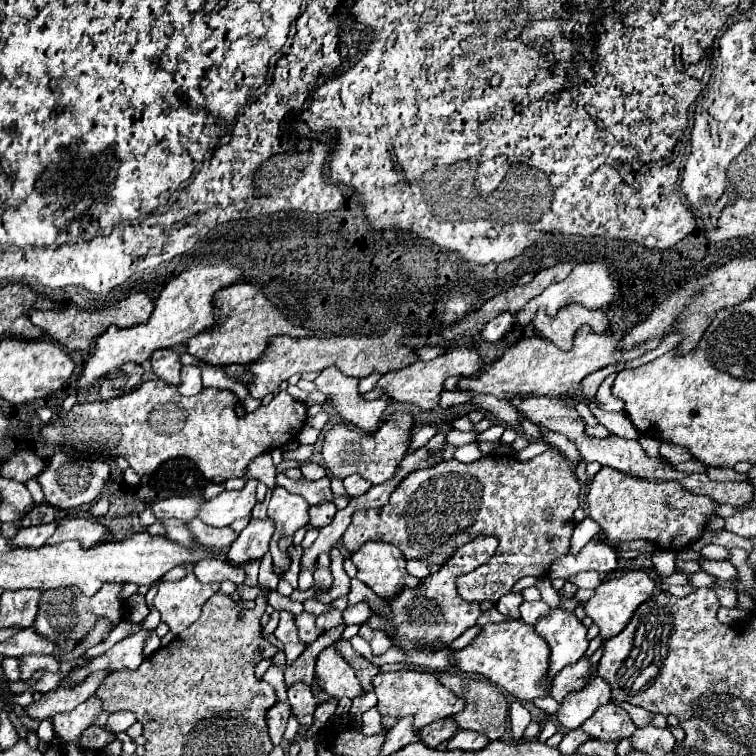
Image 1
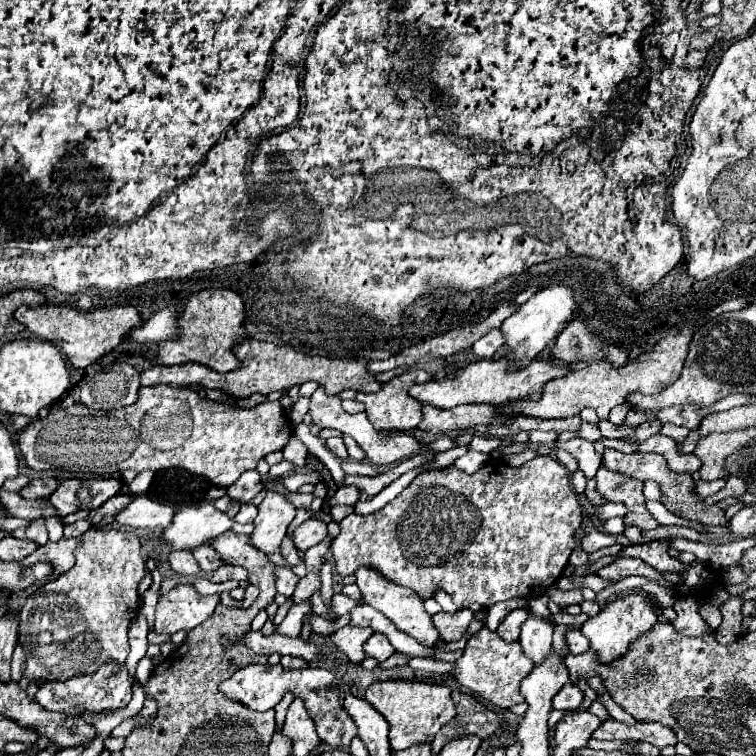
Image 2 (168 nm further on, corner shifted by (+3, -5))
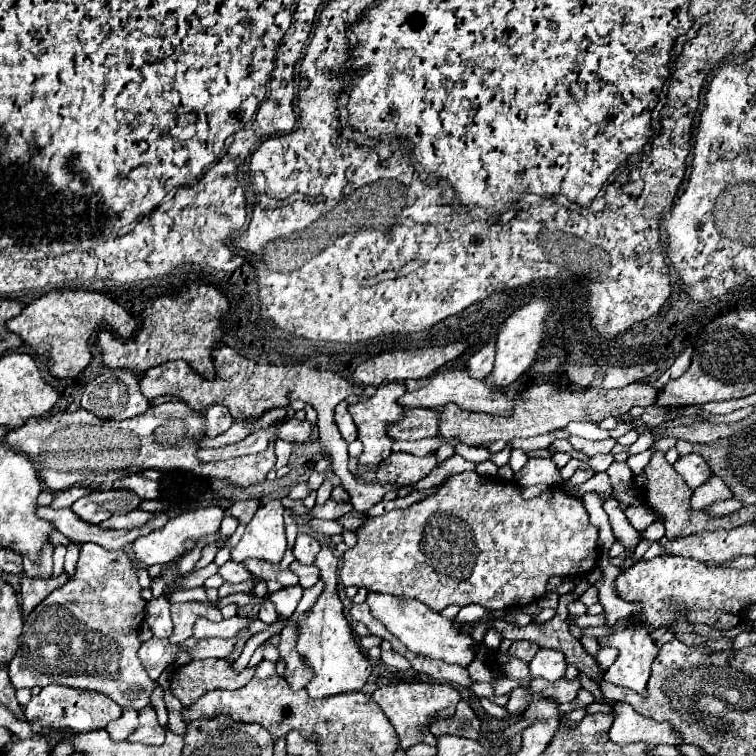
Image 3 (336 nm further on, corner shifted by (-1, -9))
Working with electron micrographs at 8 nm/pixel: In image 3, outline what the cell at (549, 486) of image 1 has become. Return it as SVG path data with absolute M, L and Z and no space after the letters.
M459 473L459 475L453 475L445 485L441 485L441 489L435 495L427 497L421 503L415 503L415 505L411 505L411 507L407 507L403 511L399 511L399 509L389 511L389 513L385 513L381 517L369 517L365 521L365 525L357 531L357 537L359 537L357 545L351 547L343 555L341 583L345 587L347 585L365 587L367 591L373 591L373 593L387 593L387 595L395 595L395 597L405 597L405 599L417 599L417 601L425 603L427 607L431 607L433 611L443 611L451 603L457 603L461 607L477 603L477 605L481 605L481 607L485 607L489 611L509 609L509 607L515 607L515 605L523 607L527 603L537 601L545 593L545 585L547 585L549 577L569 577L569 575L575 577L575 575L583 575L587 571L593 571L593 567L597 567L595 561L599 557L597 535L599 535L599 529L589 523L589 513L585 511L583 501L579 497L575 497L575 495L565 493L561 487L549 487L539 497L525 501L521 497L521 487L515 485L515 483L499 483L495 479L487 479L487 477L481 477L477 473Z

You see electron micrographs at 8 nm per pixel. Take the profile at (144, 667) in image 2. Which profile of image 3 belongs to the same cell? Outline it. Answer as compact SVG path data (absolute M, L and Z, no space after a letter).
M151 709L139 711L139 725L129 737L131 743L143 745L163 745L165 743L165 729L157 723L157 715Z

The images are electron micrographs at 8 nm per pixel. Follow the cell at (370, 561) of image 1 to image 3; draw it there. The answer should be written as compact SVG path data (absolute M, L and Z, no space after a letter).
M369 593L367 603L371 605L371 613L403 643L409 651L431 657L431 659L443 659L447 663L457 663L463 667L469 667L475 659L475 641L469 635L459 633L457 627L453 627L451 619L441 617L437 611L425 607L419 601L413 599L401 599L393 595L379 595Z

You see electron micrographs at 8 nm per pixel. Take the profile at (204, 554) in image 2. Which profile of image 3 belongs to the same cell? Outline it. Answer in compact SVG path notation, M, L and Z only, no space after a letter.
M227 561L223 567L219 567L219 575L223 575L223 579L231 581L231 583L241 583L241 581L247 581L247 579L255 579L243 565L237 565L235 561Z

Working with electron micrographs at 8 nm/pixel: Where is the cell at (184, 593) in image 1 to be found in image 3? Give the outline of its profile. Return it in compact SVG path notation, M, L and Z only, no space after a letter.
M173 603L171 617L173 617L173 635L169 637L171 643L181 643L189 639L193 635L193 625L197 617L205 617L209 621L223 621L221 611L205 603Z

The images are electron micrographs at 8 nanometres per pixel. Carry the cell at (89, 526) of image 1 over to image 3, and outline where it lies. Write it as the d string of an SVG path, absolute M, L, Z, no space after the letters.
M67 575L49 577L49 579L23 579L21 583L21 615L29 615L49 593L63 587L67 583Z

